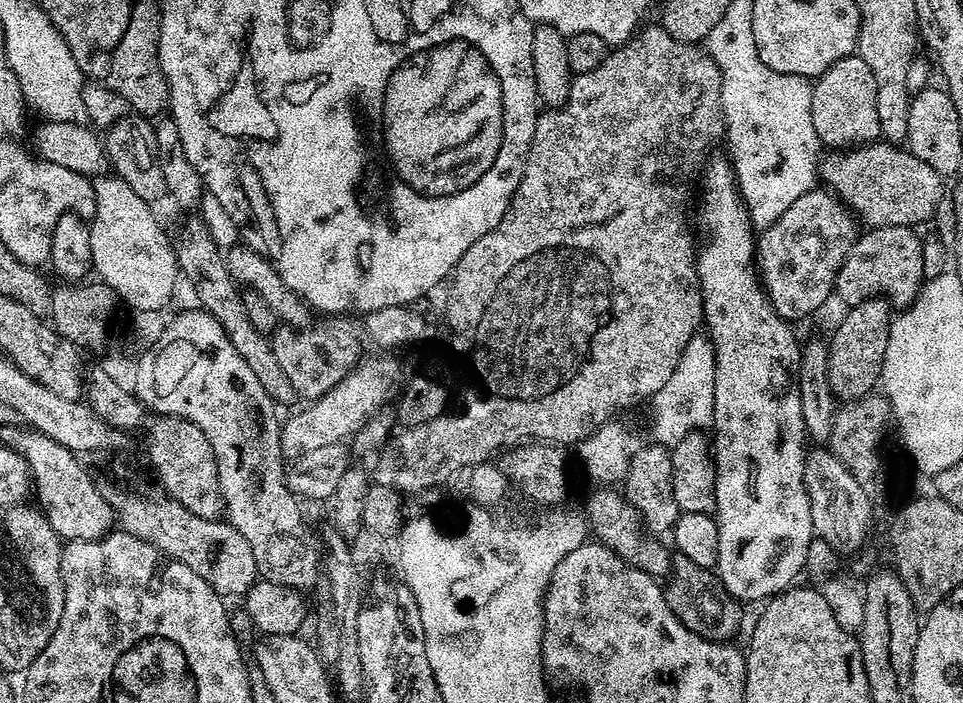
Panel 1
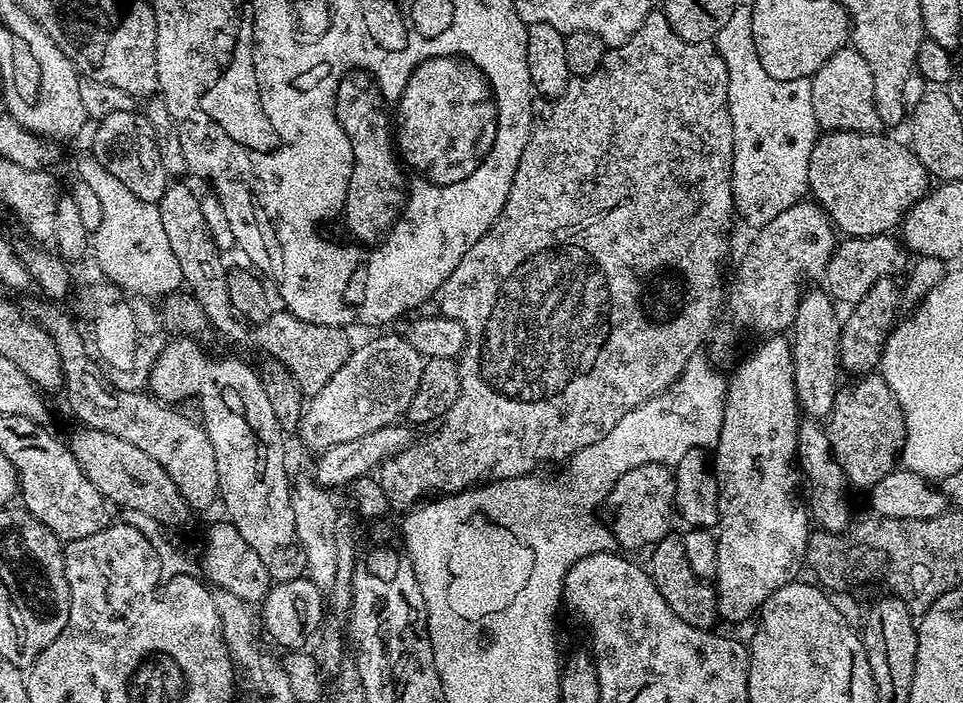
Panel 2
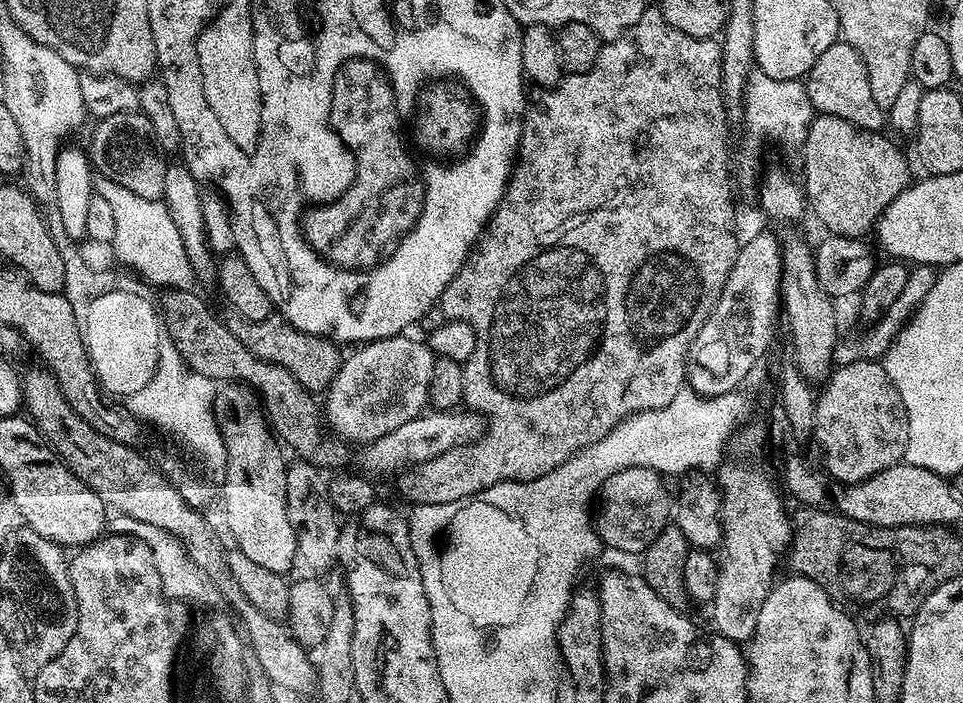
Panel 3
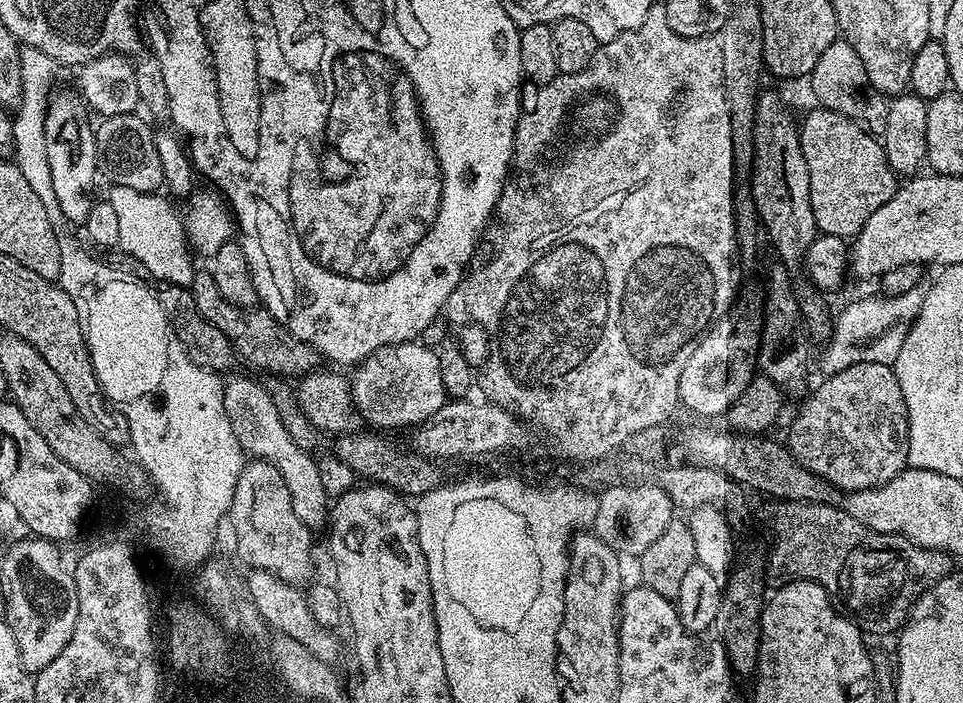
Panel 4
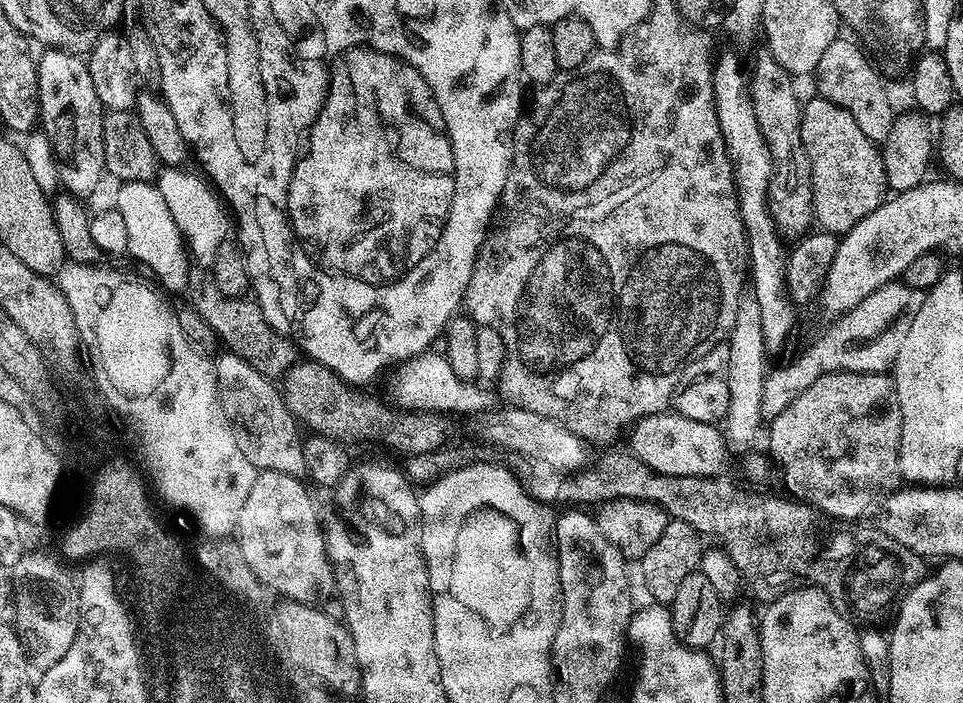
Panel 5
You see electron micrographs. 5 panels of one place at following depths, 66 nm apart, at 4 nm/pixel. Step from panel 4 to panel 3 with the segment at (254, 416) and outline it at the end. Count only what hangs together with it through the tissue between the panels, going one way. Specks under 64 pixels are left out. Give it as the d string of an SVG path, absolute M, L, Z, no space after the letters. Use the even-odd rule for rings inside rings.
M296 460L293 462L293 465L291 463L287 467L286 490L287 516L290 518L290 522L296 530L296 562L292 564L290 576L293 581L312 578L323 579L325 577L324 574L332 566L334 568L339 561L337 550L342 522L339 513L330 502L327 479L321 472L321 469L301 460Z

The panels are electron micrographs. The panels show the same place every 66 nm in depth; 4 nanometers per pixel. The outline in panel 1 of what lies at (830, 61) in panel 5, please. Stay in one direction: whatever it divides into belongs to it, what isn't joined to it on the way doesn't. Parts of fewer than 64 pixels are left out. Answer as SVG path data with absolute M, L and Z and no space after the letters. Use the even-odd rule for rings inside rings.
M858 54L842 58L834 66L830 66L830 70L815 77L812 92L811 117L814 120L814 129L817 130L820 143L825 149L847 150L881 139L878 126L878 86L874 82L874 70L870 70L870 66L866 66L866 62L862 62L862 58Z

